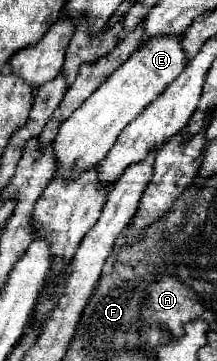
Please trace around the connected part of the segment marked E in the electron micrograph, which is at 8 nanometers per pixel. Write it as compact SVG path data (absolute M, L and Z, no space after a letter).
M157 35L147 39L121 67L117 67L97 91L73 111L73 115L61 123L53 141L57 155L57 171L81 171L101 163L107 151L127 123L131 123L143 107L147 107L157 95L177 77L187 65L187 55L181 45L183 35Z

